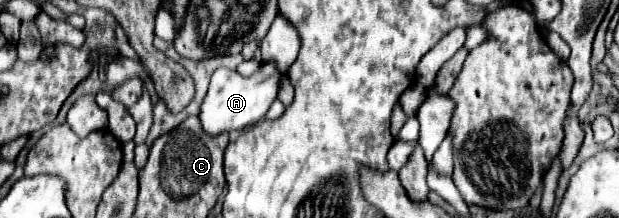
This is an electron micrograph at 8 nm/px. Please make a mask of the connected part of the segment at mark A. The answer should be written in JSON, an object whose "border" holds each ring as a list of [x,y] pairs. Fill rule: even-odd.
{"border":[[[274,62],[260,64],[260,68],[248,78],[240,76],[236,70],[218,68],[212,74],[208,94],[200,108],[202,128],[208,134],[220,134],[220,132],[230,132],[230,130],[244,130],[246,126],[260,122],[264,114],[268,112],[270,104],[276,100],[280,82],[282,82],[282,72],[276,68]]]}

